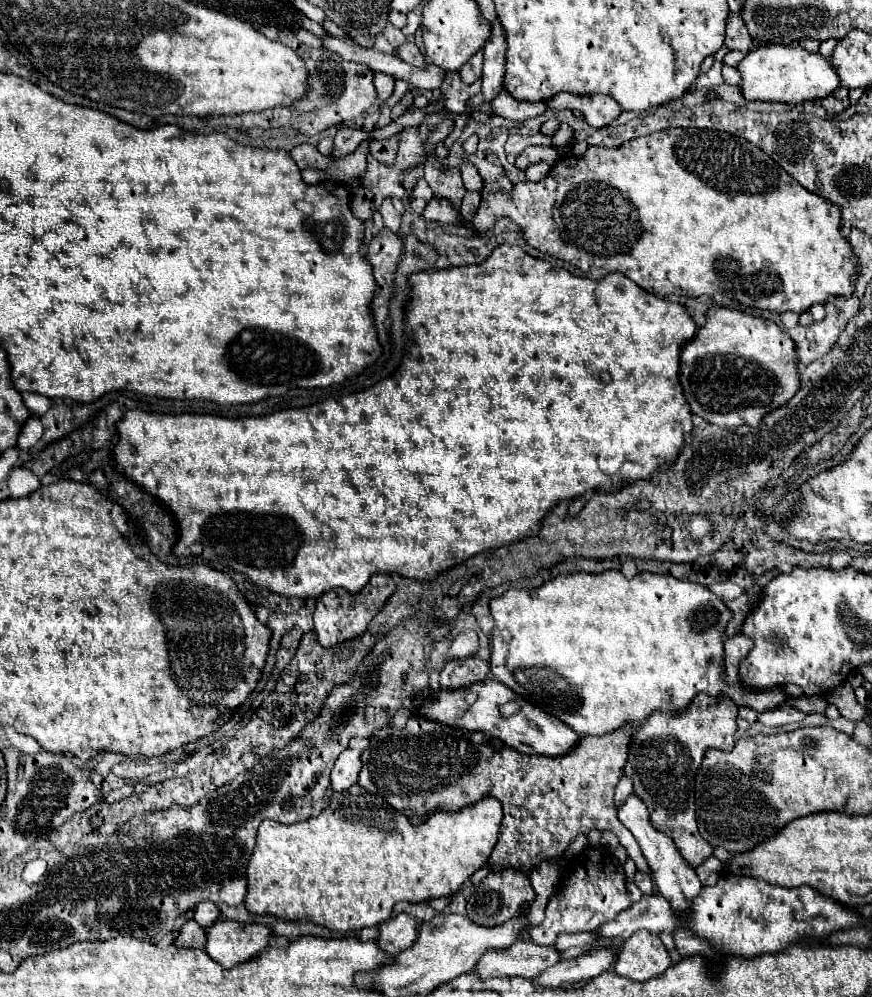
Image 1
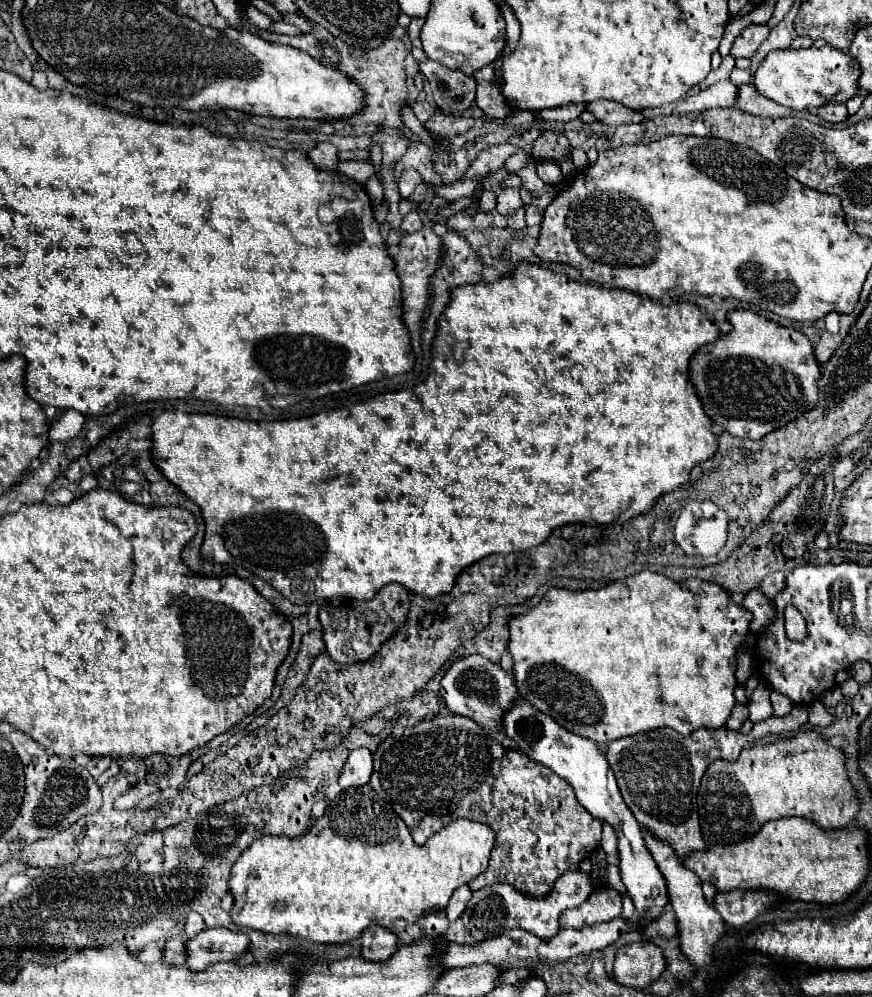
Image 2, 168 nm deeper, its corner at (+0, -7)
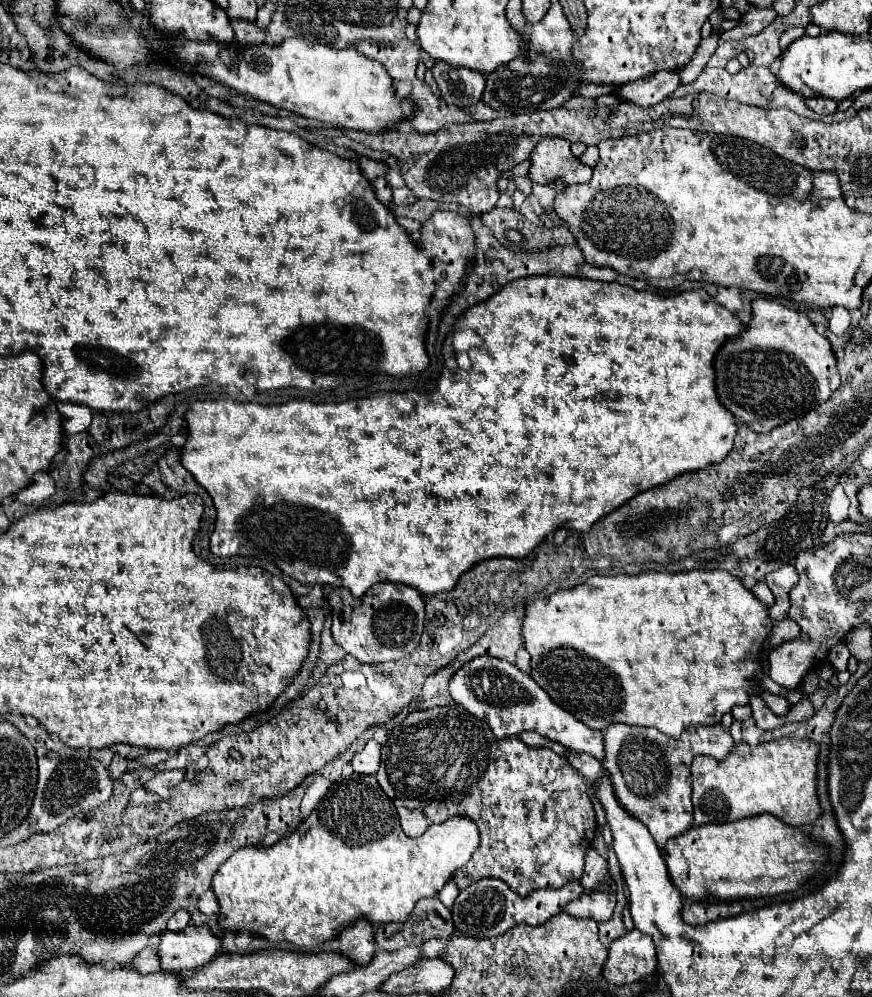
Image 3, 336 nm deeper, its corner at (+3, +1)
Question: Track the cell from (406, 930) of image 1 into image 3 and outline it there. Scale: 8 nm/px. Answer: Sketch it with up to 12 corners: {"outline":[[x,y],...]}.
{"outline":[[357,918],[339,952],[359,966],[375,956],[373,924]]}

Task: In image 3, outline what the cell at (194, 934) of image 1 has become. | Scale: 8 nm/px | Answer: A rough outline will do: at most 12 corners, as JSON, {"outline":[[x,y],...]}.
{"outline":[[147,946],[135,956],[141,974],[159,972],[159,954]]}

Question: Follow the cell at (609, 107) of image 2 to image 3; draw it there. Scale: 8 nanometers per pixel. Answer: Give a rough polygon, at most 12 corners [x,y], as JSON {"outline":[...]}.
{"outline":[[679,74],[647,76],[619,86],[623,102],[649,108],[671,96]]}

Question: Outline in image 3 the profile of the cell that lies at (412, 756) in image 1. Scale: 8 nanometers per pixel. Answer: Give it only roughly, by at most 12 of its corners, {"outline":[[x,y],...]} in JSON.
{"outline":[[459,706],[411,712],[377,782],[403,832],[481,832],[459,888],[583,874],[597,822],[563,756]]}

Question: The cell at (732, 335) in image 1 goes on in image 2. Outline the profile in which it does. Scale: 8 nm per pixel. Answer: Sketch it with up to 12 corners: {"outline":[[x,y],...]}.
{"outline":[[752,310],[690,366],[714,424],[760,440],[818,402],[812,342]]}

